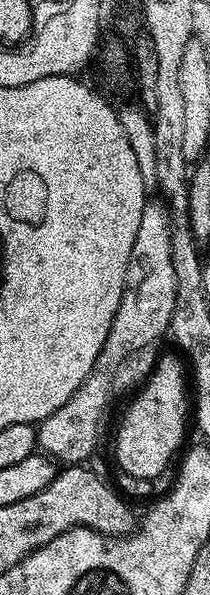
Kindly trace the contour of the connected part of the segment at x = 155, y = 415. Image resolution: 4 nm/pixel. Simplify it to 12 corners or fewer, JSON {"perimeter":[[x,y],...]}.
{"perimeter":[[157,361],[116,431],[115,466],[159,480],[181,450],[190,383]]}

